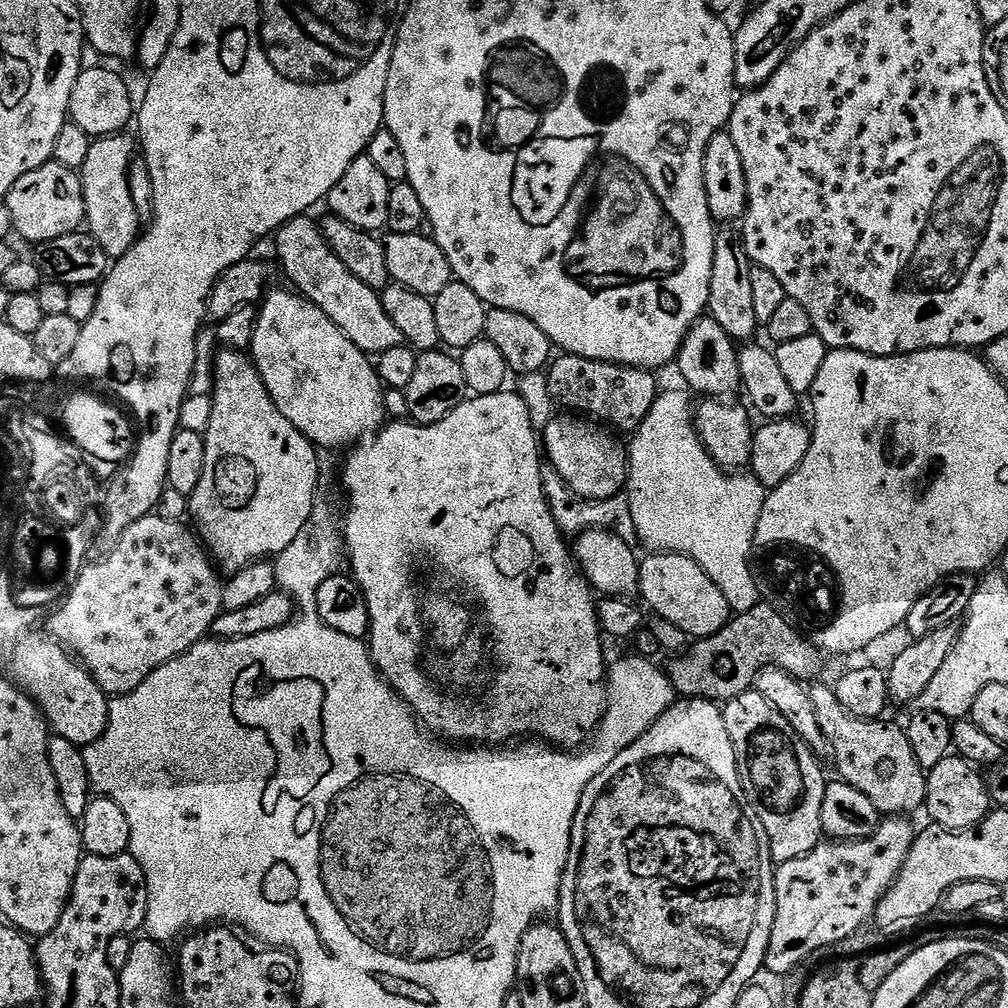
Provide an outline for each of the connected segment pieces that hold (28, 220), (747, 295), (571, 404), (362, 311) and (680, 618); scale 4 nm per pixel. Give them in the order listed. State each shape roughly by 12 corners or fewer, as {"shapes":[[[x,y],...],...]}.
{"shapes":[[[49,162],[6,197],[32,246],[81,231],[79,172]],[[716,233],[708,312],[748,342],[754,318],[743,235]],[[557,355],[556,406],[635,433],[658,395],[651,371]],[[311,215],[274,234],[291,287],[358,350],[405,343]],[[639,561],[639,595],[690,638],[728,625],[726,595],[698,561]]]}

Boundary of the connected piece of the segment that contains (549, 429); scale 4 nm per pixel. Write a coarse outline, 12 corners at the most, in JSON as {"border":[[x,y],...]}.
{"border":[[562,414],[542,446],[588,500],[619,495],[628,450],[589,419]]}

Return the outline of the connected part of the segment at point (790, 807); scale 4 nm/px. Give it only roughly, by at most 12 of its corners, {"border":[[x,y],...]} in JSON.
{"border":[[755,690],[722,711],[773,865],[824,836],[817,753]]}

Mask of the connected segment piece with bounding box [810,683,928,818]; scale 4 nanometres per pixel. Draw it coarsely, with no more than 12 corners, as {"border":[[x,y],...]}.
{"border":[[811,685],[839,779],[885,817],[926,805],[903,727],[861,720]]}

